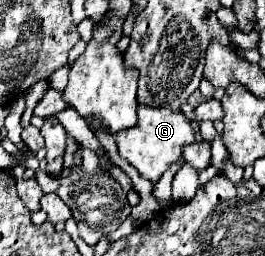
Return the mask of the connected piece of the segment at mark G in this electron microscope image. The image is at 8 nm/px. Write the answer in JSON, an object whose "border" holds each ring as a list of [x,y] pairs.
{"border":[[[139,105],[137,109],[139,121],[135,127],[115,133],[115,141],[119,147],[119,155],[129,161],[141,177],[149,179],[151,183],[157,183],[161,175],[177,161],[181,161],[183,147],[193,143],[195,131],[187,117],[181,111],[169,111],[169,109],[157,109],[157,107],[145,107]]]}

